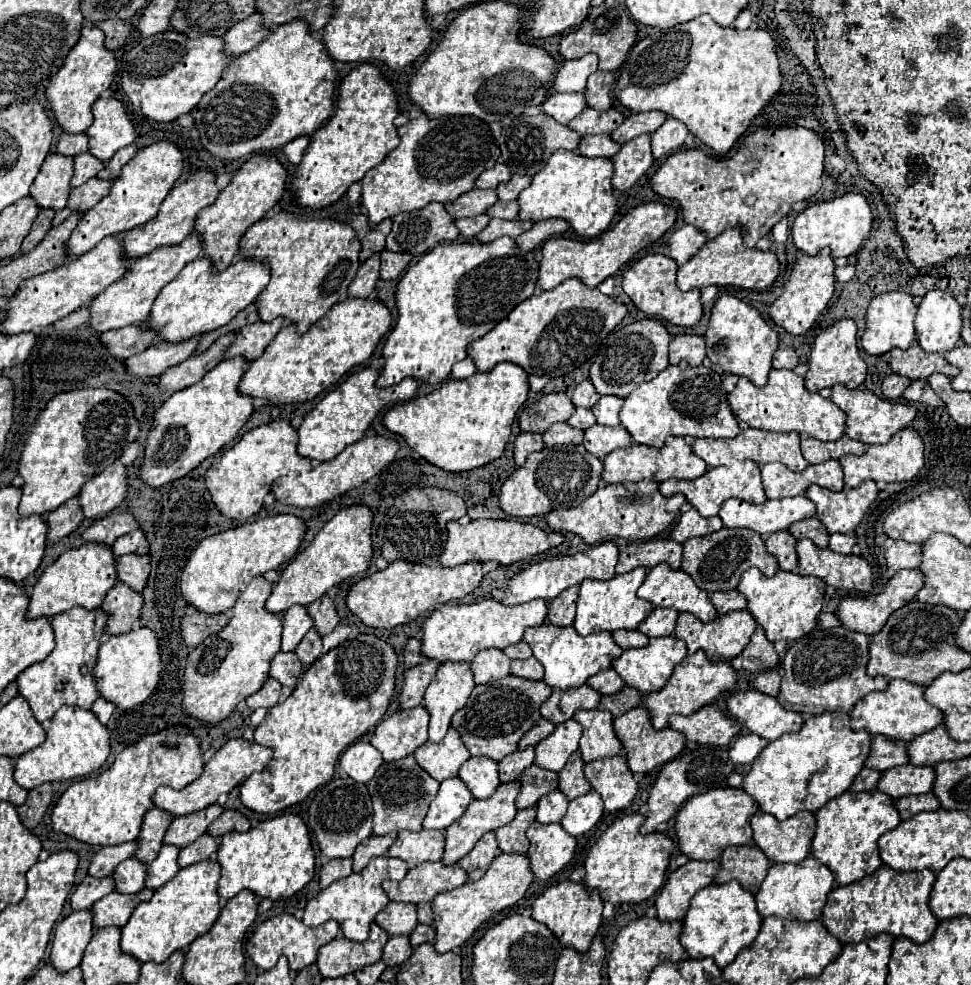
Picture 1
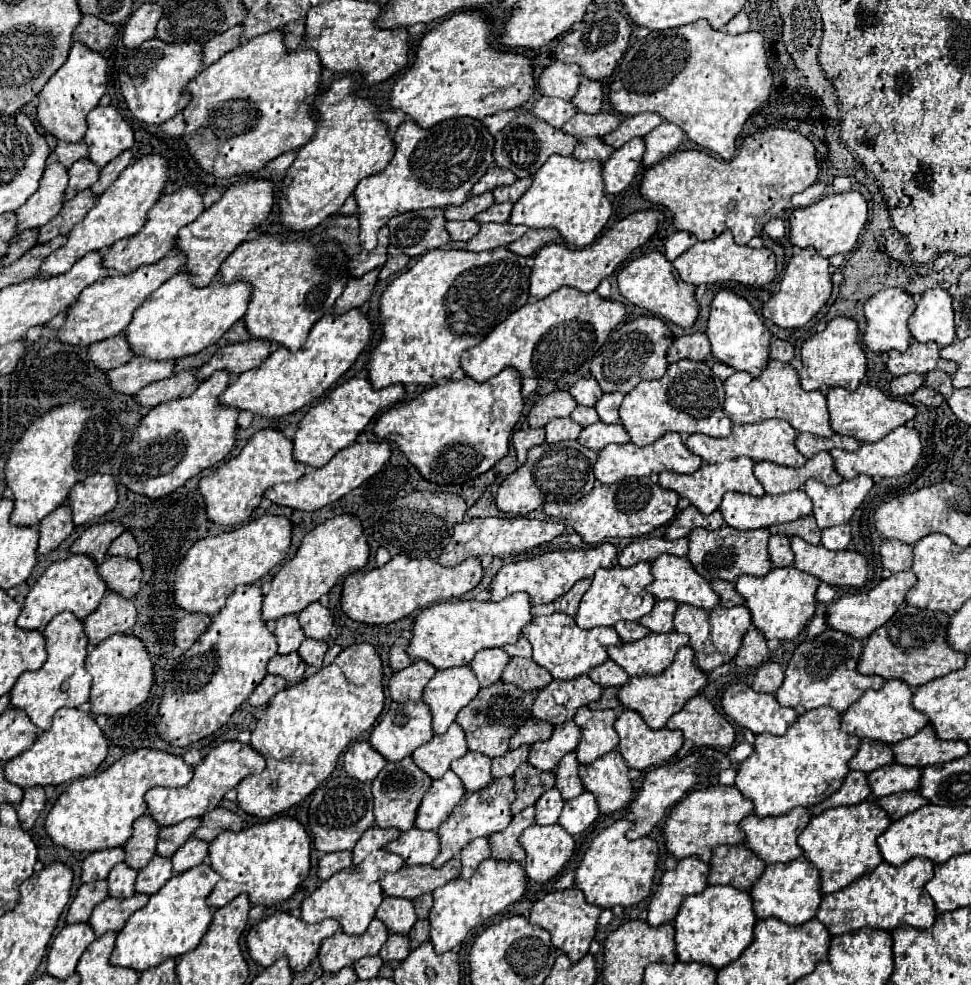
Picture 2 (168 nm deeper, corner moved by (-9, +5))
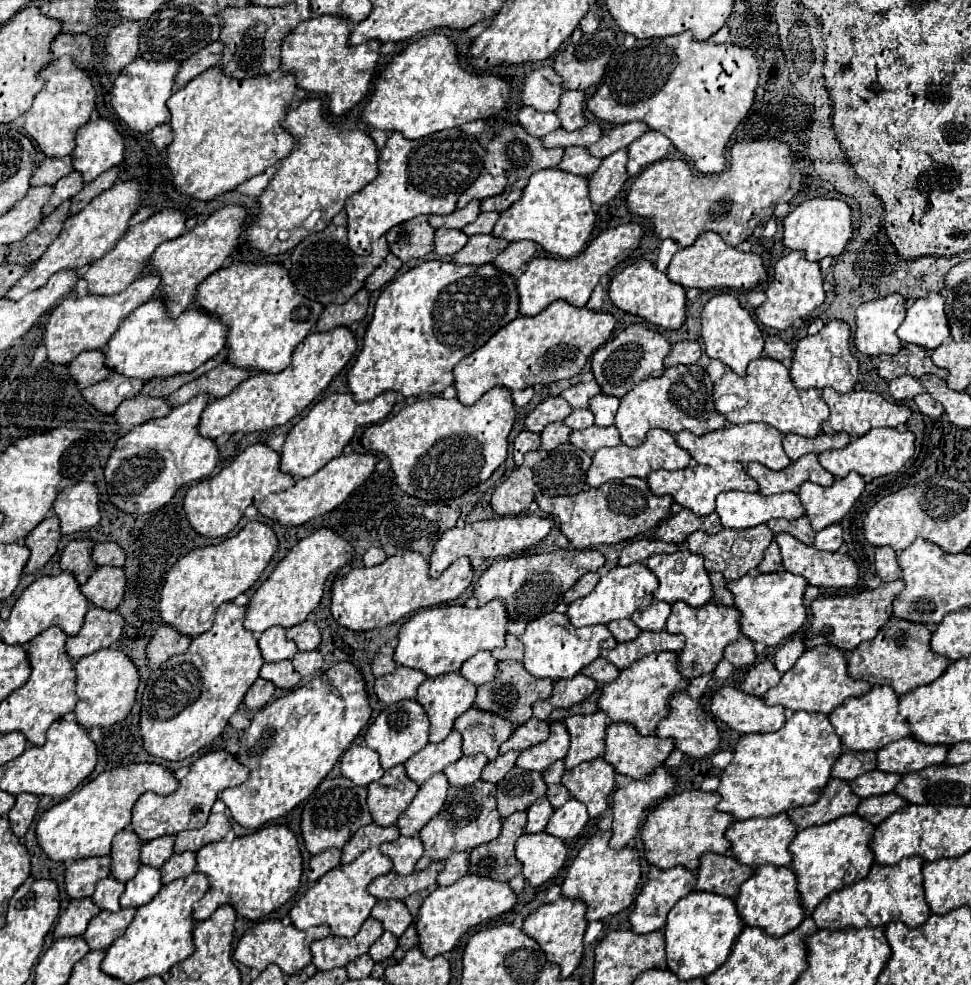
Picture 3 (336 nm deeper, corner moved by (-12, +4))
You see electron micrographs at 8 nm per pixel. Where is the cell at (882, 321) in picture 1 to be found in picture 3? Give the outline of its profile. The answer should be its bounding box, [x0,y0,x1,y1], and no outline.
[856,295,906,355]

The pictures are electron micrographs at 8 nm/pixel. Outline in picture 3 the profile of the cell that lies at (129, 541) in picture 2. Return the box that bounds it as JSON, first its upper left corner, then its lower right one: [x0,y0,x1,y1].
[92,543,124,567]

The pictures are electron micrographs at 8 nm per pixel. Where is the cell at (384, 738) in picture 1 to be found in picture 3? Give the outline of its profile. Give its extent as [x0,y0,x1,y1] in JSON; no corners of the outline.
[366,701,430,769]

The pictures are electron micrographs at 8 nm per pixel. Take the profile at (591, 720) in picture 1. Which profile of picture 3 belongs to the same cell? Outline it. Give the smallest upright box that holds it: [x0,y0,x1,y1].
[564,711,610,769]

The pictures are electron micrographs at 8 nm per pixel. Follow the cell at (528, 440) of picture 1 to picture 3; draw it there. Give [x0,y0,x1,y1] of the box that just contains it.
[514,431,540,465]

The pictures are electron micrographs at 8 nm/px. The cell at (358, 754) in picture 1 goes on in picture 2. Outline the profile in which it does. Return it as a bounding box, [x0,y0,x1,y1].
[343,742,387,782]

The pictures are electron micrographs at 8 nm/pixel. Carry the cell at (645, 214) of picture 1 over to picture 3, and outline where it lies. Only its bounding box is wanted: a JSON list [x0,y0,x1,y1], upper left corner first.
[516,223,644,315]

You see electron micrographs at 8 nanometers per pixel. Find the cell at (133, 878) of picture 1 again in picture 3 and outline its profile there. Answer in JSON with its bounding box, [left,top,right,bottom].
[92,877,126,911]

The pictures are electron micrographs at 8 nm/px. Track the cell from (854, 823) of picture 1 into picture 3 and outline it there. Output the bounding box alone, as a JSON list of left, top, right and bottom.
[790,813,876,915]

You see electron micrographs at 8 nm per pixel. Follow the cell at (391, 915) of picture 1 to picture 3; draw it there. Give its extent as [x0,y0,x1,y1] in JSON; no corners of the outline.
[372,899,412,937]

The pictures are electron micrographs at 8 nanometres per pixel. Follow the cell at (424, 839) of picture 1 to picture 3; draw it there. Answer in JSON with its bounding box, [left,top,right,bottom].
[380,835,424,875]

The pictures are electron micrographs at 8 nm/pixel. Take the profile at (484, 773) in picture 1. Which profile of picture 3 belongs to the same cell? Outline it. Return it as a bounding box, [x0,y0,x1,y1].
[444,755,488,787]

